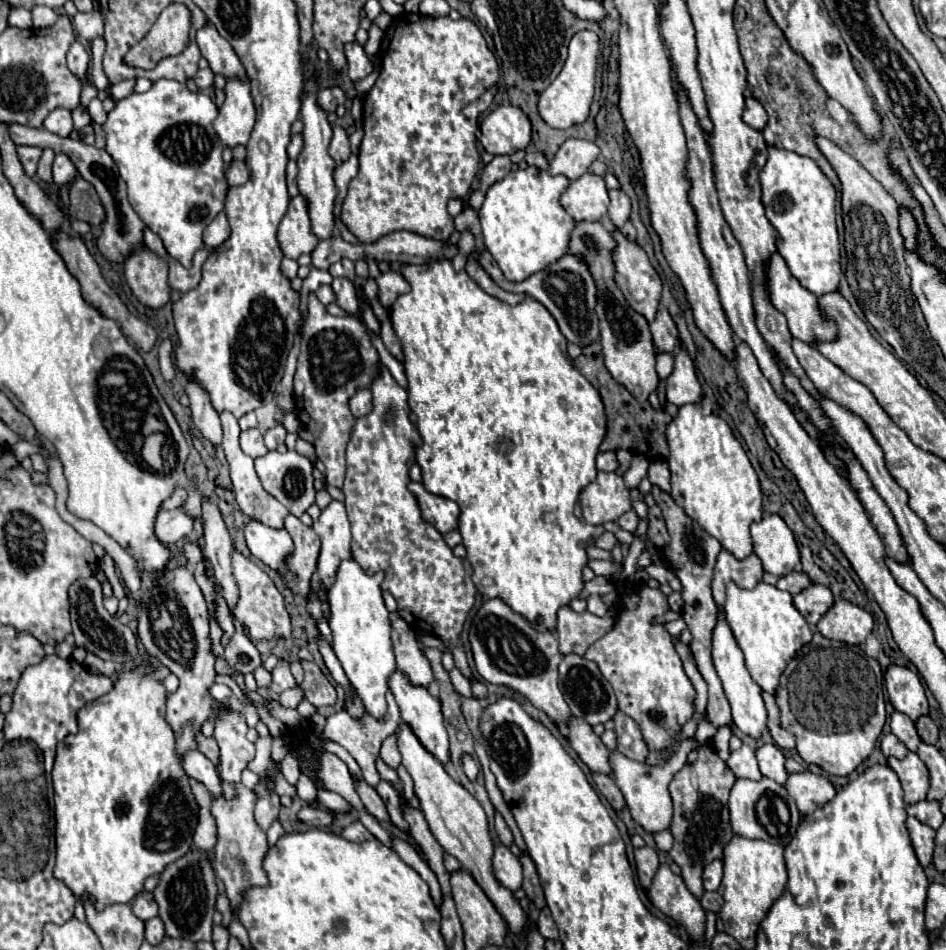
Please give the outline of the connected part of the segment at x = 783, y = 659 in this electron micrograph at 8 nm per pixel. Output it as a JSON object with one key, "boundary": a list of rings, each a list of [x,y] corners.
{"boundary":[[[729,582],[723,612],[735,642],[745,654],[745,666],[751,678],[761,686],[763,692],[775,696],[787,662],[795,656],[797,650],[801,650],[801,646],[809,644],[813,636],[807,620],[793,606],[791,594],[765,582],[759,582],[753,590],[743,590]]]}

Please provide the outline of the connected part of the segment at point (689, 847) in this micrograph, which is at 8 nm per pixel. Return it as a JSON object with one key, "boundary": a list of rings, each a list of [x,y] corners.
{"boundary":[[[703,744],[699,748],[699,758],[695,760],[695,764],[679,770],[669,784],[673,798],[673,822],[669,830],[675,836],[669,856],[681,868],[681,876],[695,898],[701,898],[705,892],[703,868],[713,860],[721,860],[725,844],[729,844],[729,840],[733,838],[731,824],[727,822],[727,800],[733,784],[735,774],[727,768],[725,762],[721,762],[711,744]]]}

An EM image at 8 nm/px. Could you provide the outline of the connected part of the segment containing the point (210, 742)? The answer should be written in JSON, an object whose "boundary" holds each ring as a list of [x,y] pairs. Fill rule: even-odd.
{"boundary":[[[203,734],[197,736],[197,744],[199,744],[199,752],[203,752],[215,766],[219,766],[219,746],[215,738],[205,738]]]}

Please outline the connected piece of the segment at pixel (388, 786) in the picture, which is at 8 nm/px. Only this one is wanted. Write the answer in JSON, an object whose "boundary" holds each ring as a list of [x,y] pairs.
{"boundary":[[[381,780],[375,790],[377,790],[379,796],[383,798],[383,802],[385,802],[387,810],[389,810],[389,816],[391,816],[391,820],[393,820],[393,824],[395,824],[399,830],[405,830],[405,832],[407,832],[407,830],[409,830],[409,828],[407,828],[407,822],[405,822],[405,818],[403,818],[403,814],[401,814],[401,810],[399,810],[399,802],[401,802],[399,790],[397,790],[391,782],[387,782],[387,780]]]}

